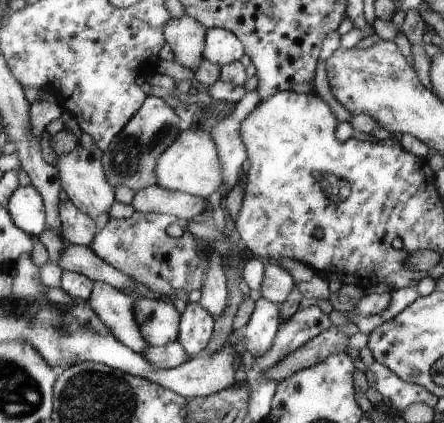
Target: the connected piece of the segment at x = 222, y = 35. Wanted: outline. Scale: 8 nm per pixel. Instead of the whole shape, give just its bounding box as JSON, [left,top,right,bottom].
[203,28,244,67]

